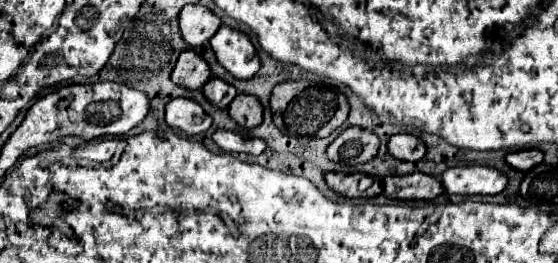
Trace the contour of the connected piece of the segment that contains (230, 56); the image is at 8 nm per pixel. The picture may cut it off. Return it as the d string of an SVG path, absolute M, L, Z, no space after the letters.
M222 25L210 39L210 47L216 55L216 61L234 77L252 79L260 69L260 59L252 41L240 31Z

